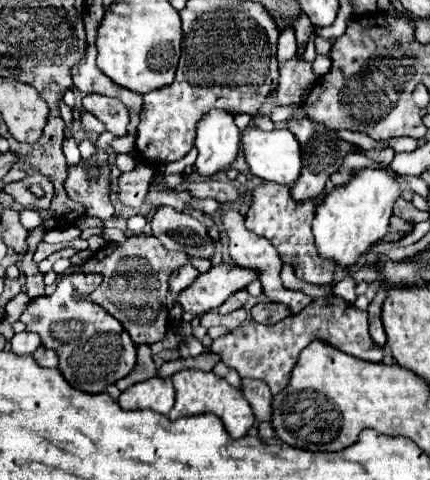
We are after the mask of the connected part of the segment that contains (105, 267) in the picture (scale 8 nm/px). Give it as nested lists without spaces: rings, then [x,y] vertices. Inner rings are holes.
[[[133,234],[121,244],[105,244],[85,262],[83,270],[103,274],[101,286],[93,292],[93,302],[117,318],[135,344],[153,344],[167,332],[167,278],[187,260],[187,254],[167,250],[155,236]]]

